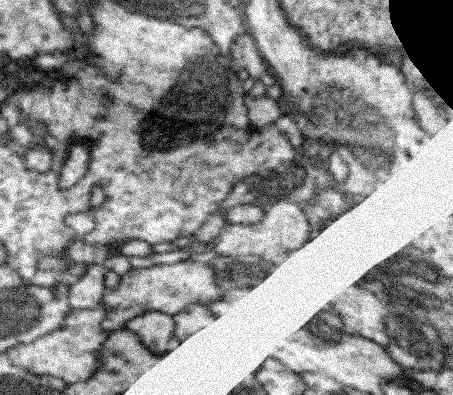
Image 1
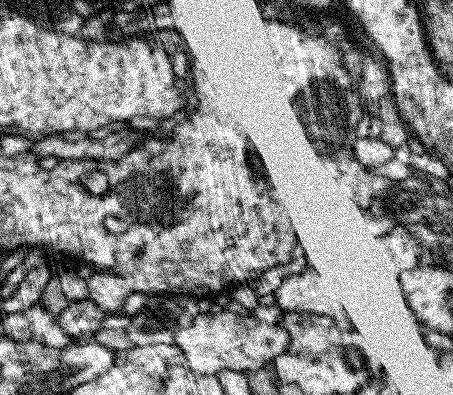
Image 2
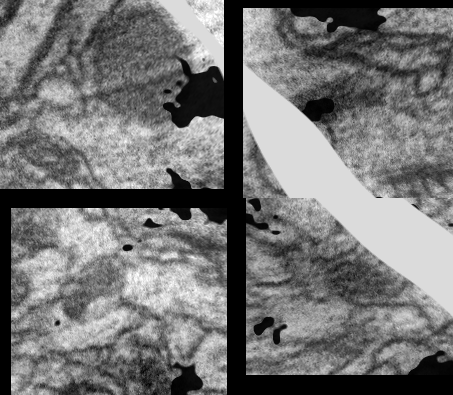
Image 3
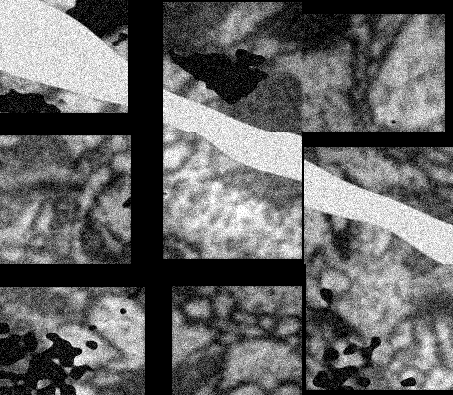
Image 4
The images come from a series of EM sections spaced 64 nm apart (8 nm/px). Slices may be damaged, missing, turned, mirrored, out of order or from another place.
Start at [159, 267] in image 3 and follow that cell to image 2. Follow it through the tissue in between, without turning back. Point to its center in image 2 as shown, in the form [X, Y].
[231, 340]

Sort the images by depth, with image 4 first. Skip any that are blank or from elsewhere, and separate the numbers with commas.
4, 1, 3, 2

